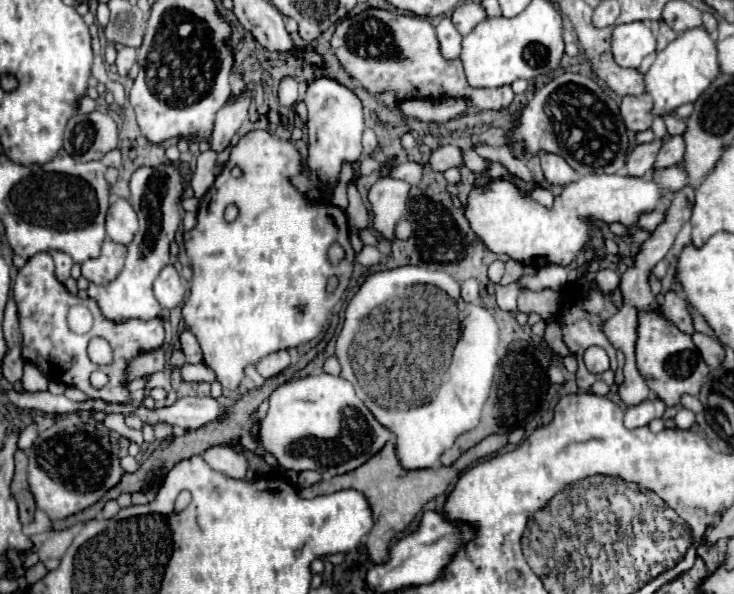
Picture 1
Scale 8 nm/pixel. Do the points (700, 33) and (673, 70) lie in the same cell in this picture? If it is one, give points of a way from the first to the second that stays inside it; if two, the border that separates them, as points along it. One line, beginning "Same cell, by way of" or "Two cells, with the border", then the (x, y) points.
Same cell, by way of (683, 54)

